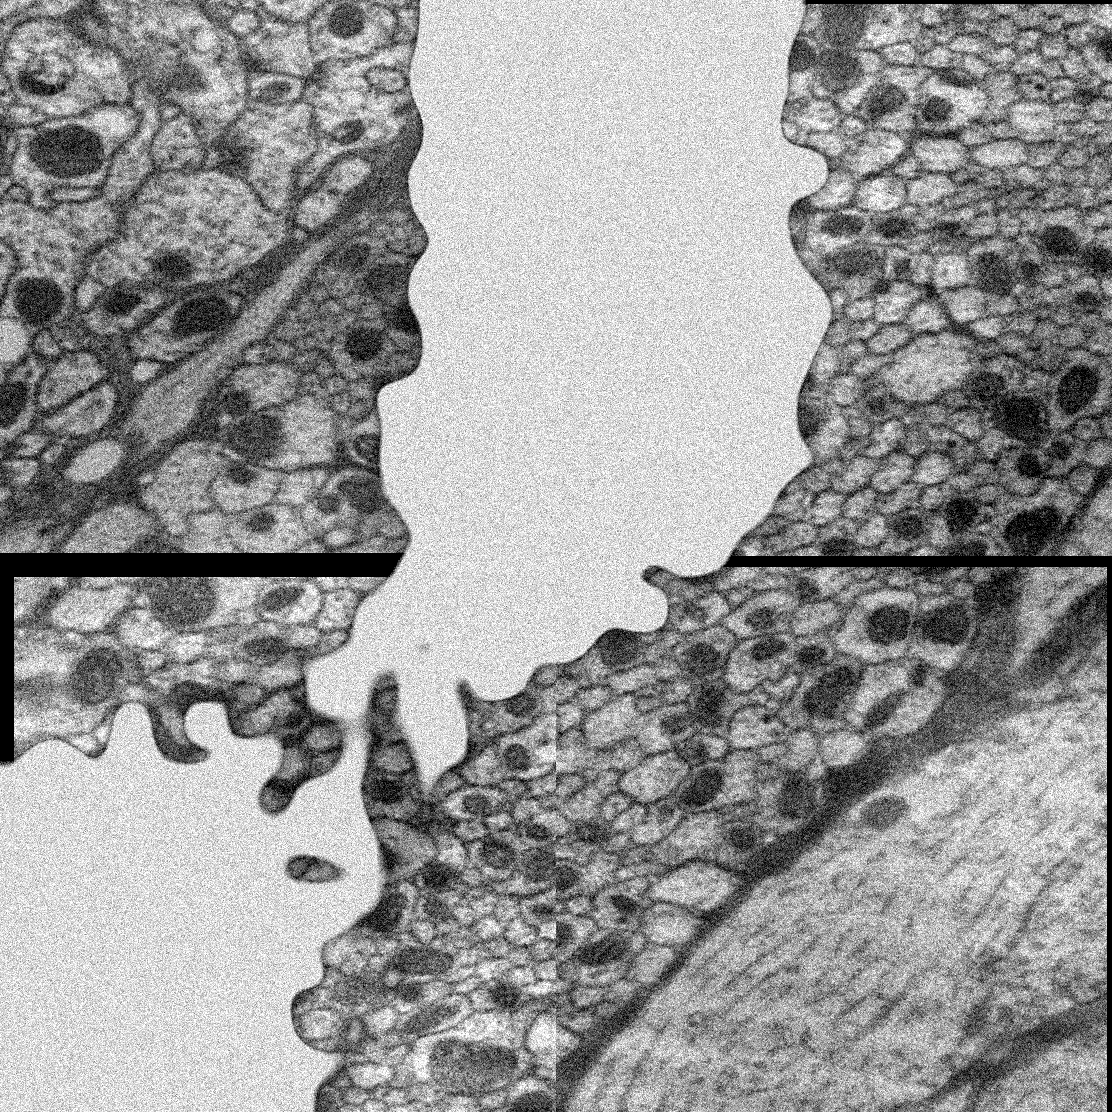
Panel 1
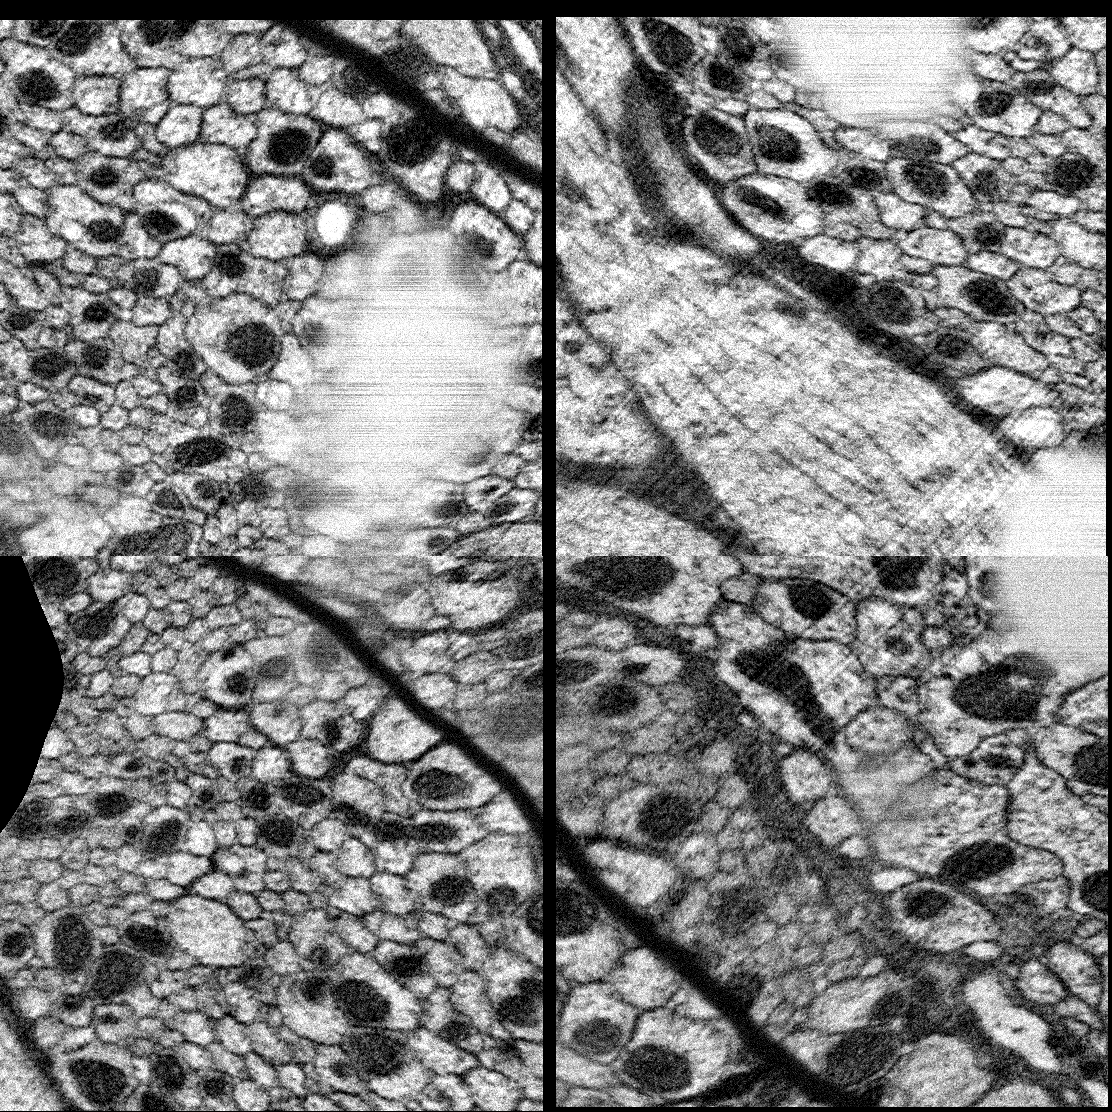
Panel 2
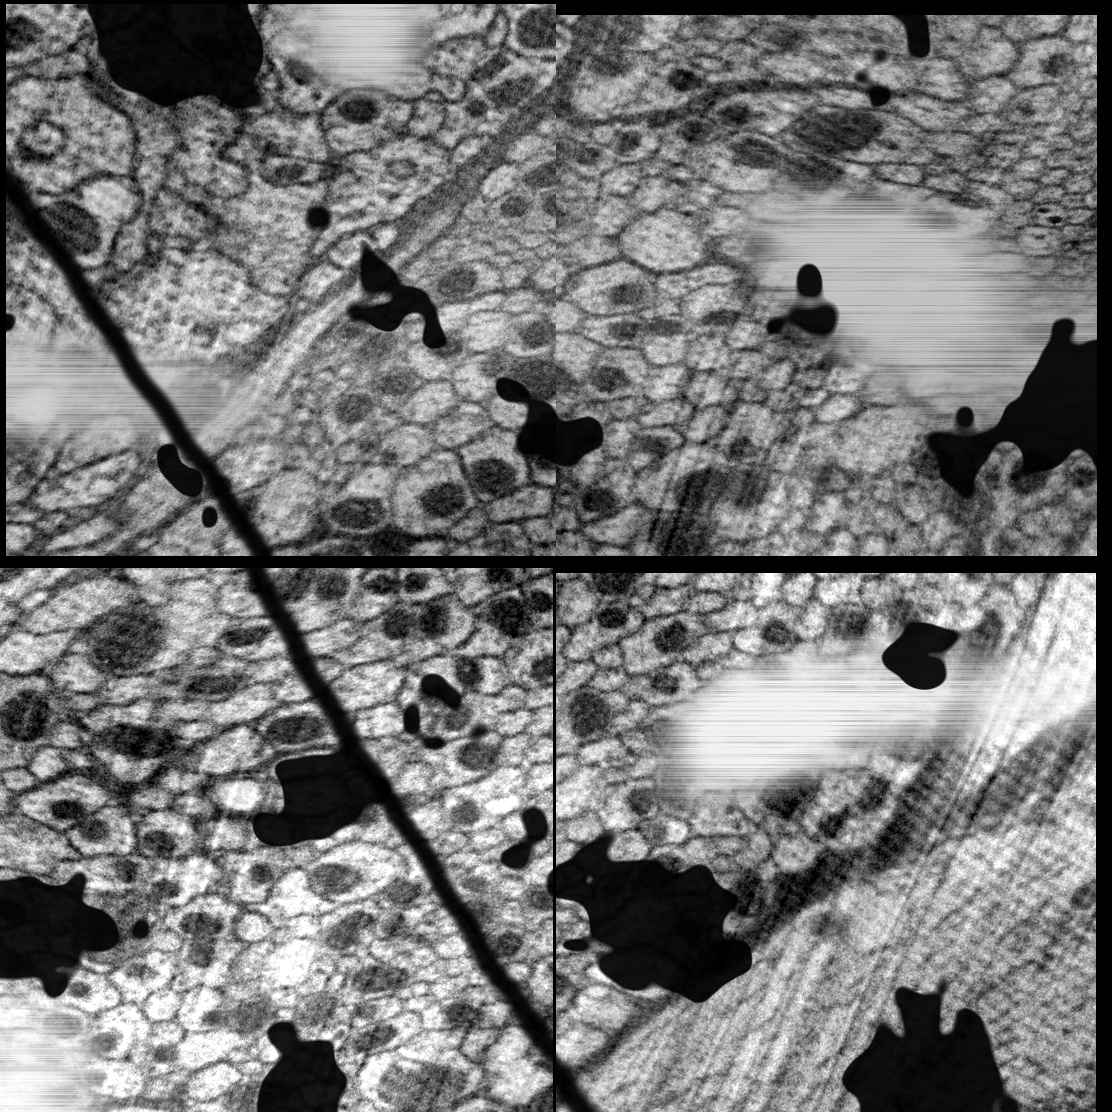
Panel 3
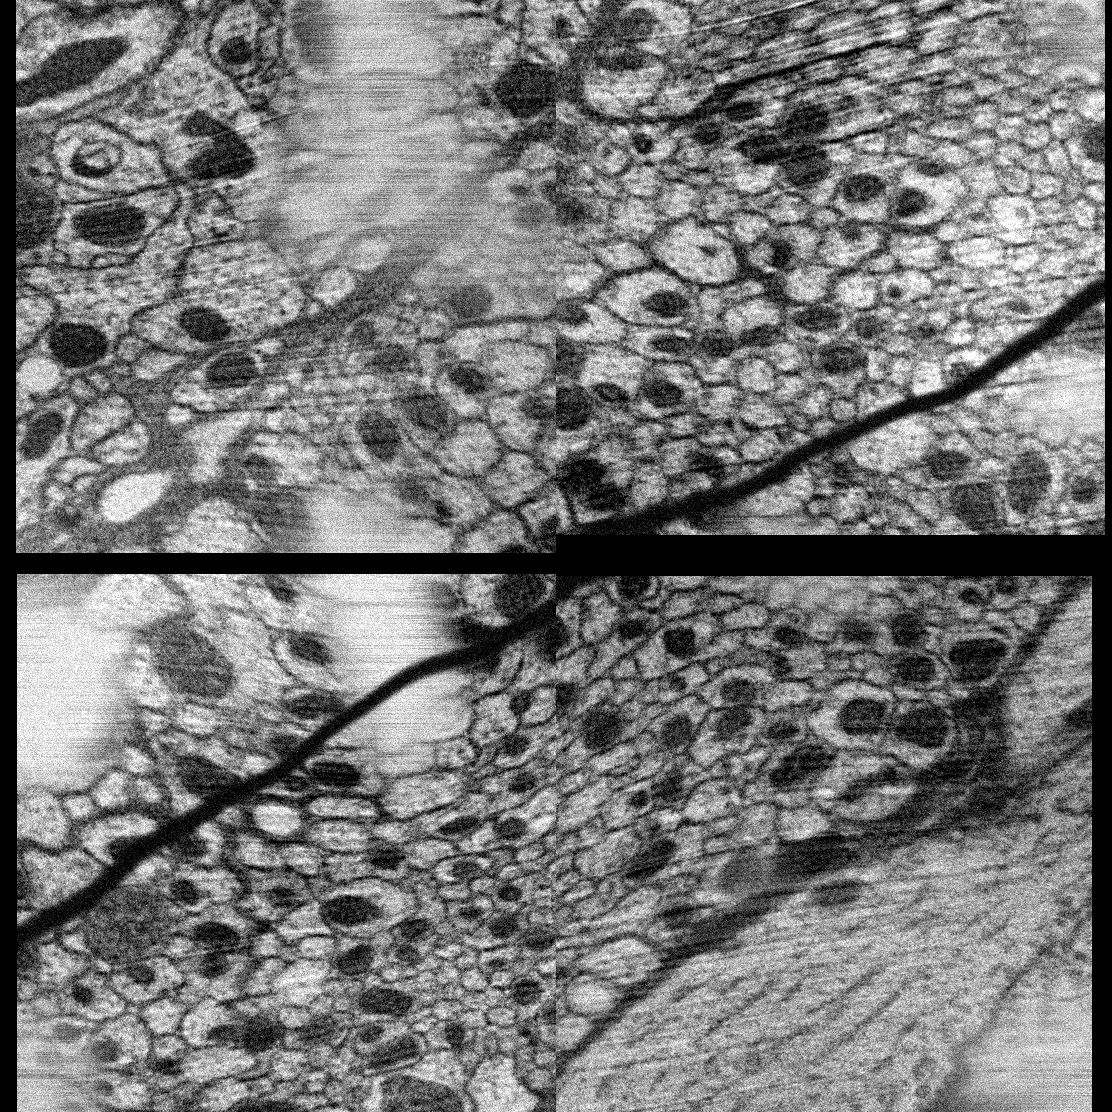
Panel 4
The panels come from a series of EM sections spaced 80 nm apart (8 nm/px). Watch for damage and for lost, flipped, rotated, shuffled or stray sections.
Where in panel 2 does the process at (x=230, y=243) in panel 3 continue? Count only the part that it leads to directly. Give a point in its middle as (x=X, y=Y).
(x=879, y=732)

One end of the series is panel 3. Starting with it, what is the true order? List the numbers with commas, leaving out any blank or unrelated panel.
3, 1, 4, 2

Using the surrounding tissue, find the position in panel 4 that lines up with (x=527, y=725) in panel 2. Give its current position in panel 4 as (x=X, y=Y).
(x=556, y=211)

